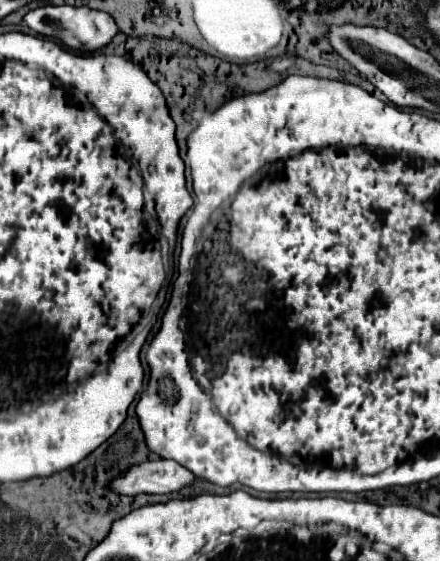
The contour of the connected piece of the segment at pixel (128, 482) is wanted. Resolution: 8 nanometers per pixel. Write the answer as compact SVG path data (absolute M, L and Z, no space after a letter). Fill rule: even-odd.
M145 461L109 481L109 489L119 495L171 493L193 483L193 473L175 461Z

